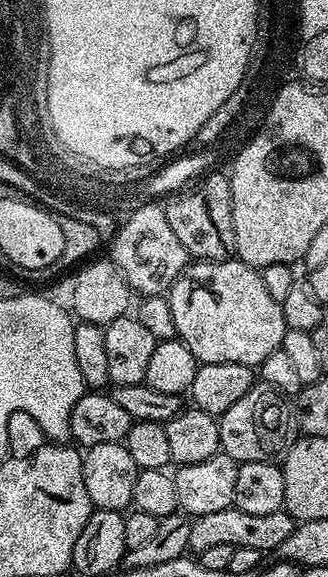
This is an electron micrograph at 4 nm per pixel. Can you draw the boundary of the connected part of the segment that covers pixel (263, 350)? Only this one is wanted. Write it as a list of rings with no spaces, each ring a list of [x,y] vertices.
[[[237,257],[215,263],[191,262],[179,279],[170,286],[168,298],[172,319],[178,330],[177,338],[186,343],[188,349],[192,349],[199,364],[235,363],[255,369],[261,368],[264,357],[281,348],[282,339],[288,330],[282,304],[274,300],[272,293],[268,293],[268,289],[264,289],[261,274]]]

